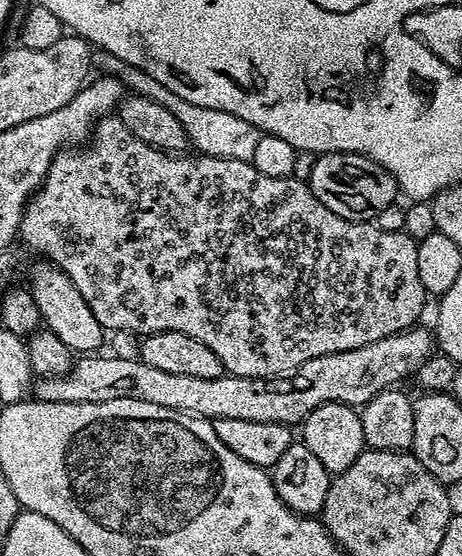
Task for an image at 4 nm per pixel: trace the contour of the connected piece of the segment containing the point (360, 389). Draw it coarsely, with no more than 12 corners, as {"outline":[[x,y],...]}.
{"outline":[[421,326],[283,376],[198,378],[84,354],[50,402],[154,402],[203,420],[299,425],[359,409],[434,352]]}

